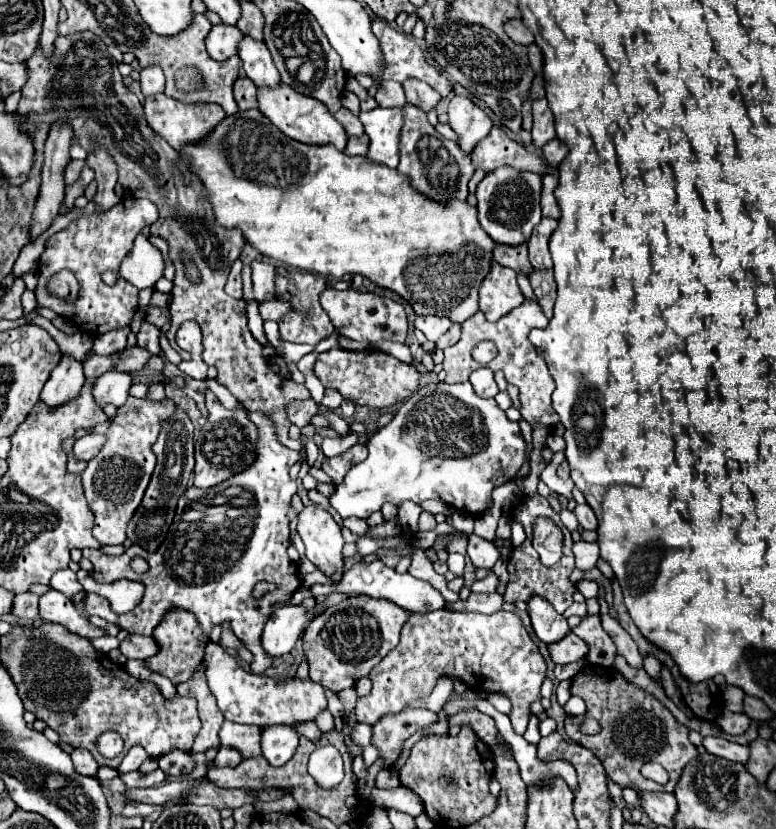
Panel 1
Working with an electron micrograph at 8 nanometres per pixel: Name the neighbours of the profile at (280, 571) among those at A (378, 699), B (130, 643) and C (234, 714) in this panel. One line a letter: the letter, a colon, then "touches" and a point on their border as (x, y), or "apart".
A: apart
B: touches (141, 635)
C: touches (257, 674)

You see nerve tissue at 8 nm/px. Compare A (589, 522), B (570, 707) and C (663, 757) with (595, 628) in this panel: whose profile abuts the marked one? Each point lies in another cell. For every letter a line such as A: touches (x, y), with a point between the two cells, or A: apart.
A: apart
B: apart
C: touches (600, 665)

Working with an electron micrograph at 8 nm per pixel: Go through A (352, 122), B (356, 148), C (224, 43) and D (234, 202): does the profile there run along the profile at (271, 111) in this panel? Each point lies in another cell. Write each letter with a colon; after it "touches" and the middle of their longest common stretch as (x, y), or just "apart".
A: touches (340, 124)
B: touches (345, 144)
C: apart
D: touches (294, 138)

